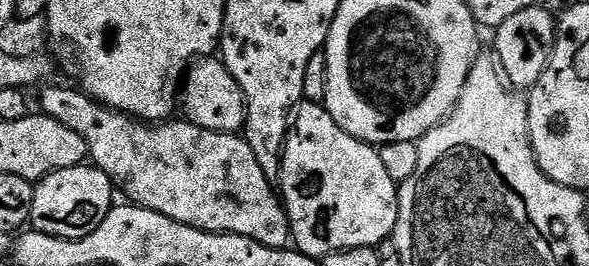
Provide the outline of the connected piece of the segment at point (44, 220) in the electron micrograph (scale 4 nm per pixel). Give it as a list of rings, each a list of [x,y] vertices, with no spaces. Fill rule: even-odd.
[[[93,164],[57,170],[35,185],[30,222],[33,229],[45,234],[61,238],[83,238],[100,228],[115,205],[114,194],[116,187],[112,179]]]

